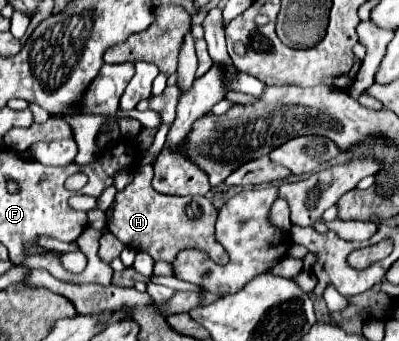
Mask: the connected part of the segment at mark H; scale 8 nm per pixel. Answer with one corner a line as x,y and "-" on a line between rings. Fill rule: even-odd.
139,166
135,180
115,194
113,216
107,230
117,236
125,246
147,252
153,260
173,262
181,250
199,248
209,254
217,264
227,264
229,256
215,238
217,210
205,196
165,196
151,188
153,166

